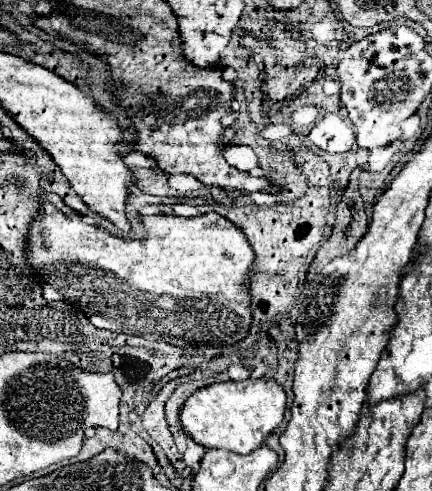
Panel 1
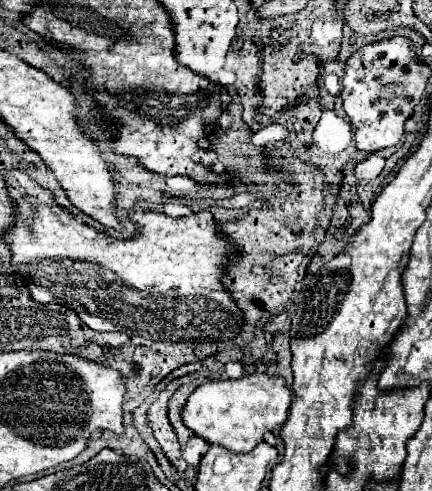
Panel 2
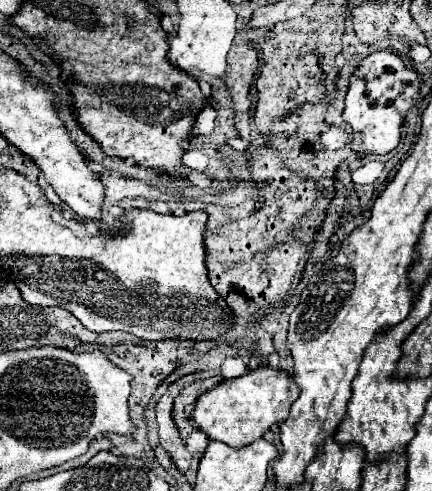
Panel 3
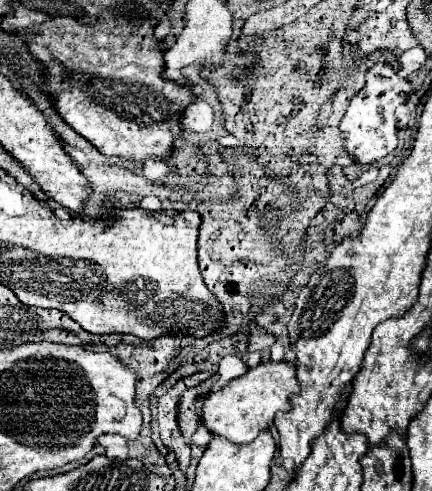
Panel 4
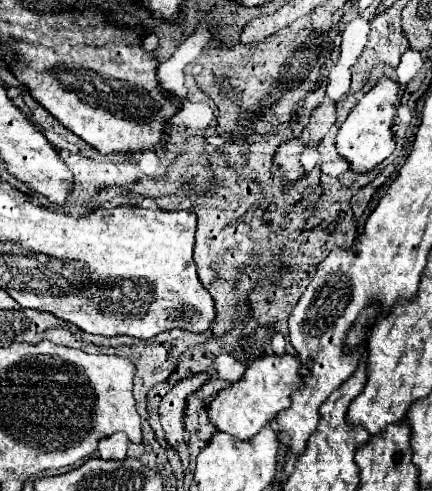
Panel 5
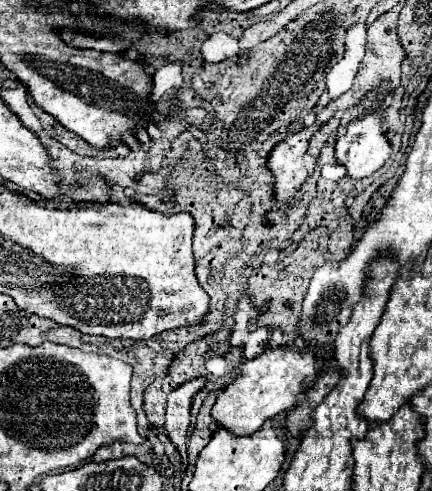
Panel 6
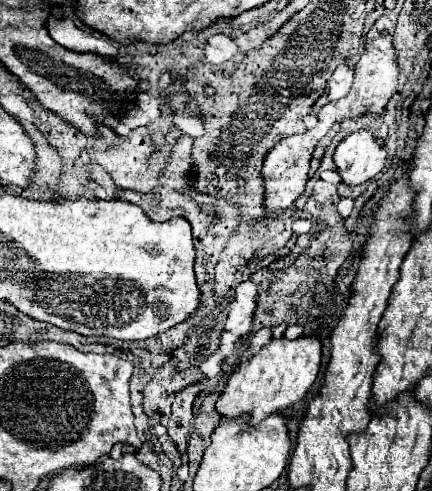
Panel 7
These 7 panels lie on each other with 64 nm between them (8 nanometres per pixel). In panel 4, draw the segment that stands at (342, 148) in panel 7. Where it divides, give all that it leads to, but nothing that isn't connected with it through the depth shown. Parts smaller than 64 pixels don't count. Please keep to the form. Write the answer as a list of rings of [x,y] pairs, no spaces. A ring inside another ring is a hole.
[[[376,64],[366,74],[366,86],[352,98],[342,122],[340,132],[344,138],[344,150],[358,162],[358,164],[374,164],[394,152],[398,144],[398,120],[396,108],[406,102],[412,86],[410,82],[402,80],[390,64]]]

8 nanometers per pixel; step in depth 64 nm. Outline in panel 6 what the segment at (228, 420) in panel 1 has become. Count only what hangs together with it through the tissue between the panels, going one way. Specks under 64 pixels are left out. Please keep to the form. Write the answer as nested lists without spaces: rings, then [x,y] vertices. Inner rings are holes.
[[[266,348],[254,360],[240,364],[240,376],[218,394],[212,416],[220,426],[236,434],[254,434],[264,424],[264,420],[292,408],[298,402],[298,394],[302,394],[314,380],[316,356],[310,348]]]

